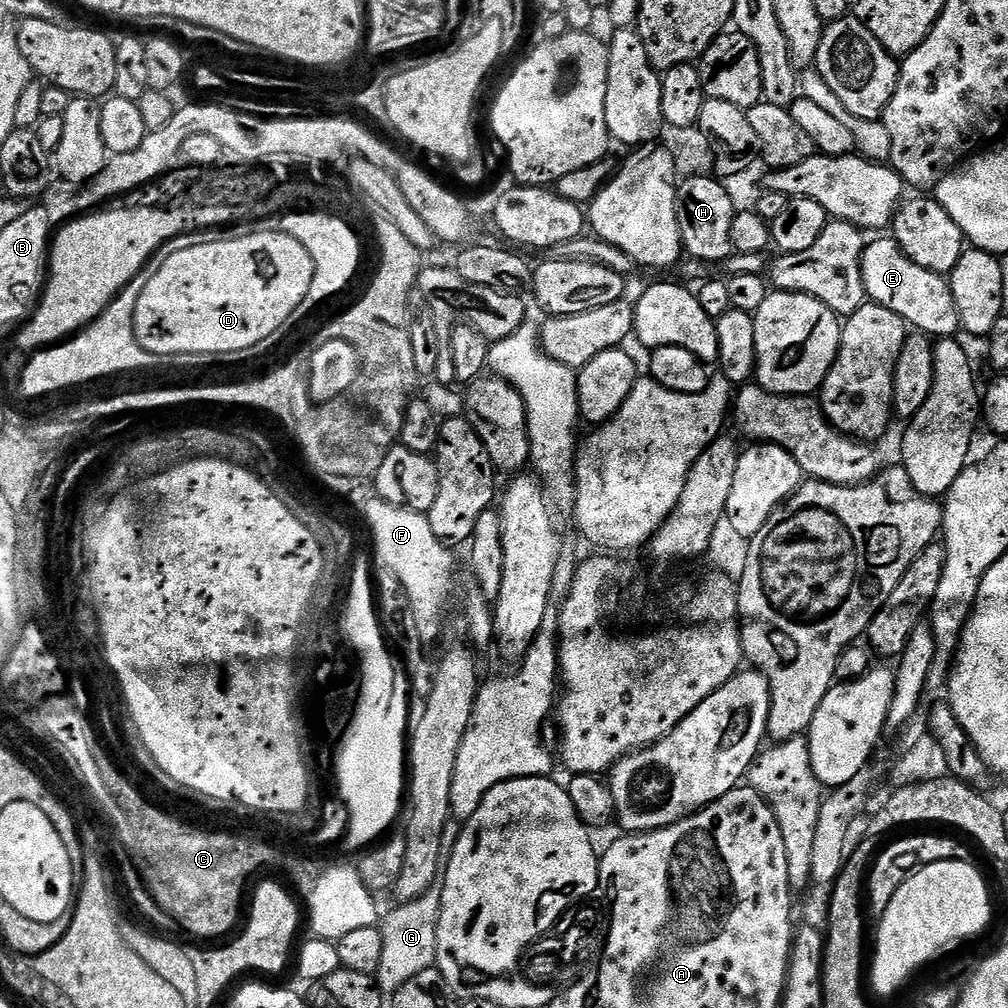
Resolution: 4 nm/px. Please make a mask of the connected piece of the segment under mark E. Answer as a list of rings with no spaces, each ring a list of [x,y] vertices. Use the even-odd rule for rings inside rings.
[[[895,239],[876,240],[867,245],[862,258],[862,278],[867,299],[894,310],[913,329],[929,337],[952,336],[961,331],[960,311],[954,302],[951,283],[941,273],[918,266],[896,244]]]

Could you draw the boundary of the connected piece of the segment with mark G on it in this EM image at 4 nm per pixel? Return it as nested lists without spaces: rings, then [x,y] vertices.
[[[450,816],[443,826],[442,841],[438,850],[438,867],[434,882],[431,888],[418,899],[405,901],[397,905],[380,924],[380,933],[383,935],[382,965],[377,972],[377,984],[380,991],[386,996],[391,996],[402,985],[435,965],[437,950],[437,926],[438,918],[441,914],[442,889],[445,886],[446,870],[448,869],[450,858],[453,857],[454,846],[457,845],[458,838],[461,837],[463,821]]]

